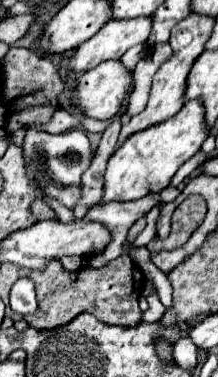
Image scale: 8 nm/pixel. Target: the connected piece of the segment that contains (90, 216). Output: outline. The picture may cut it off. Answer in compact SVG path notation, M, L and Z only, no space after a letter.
M153 194L153 196L145 196L141 200L133 200L133 202L109 202L109 204L97 202L97 204L93 204L93 208L89 208L89 212L83 216L83 220L107 224L107 228L111 232L111 244L105 248L103 254L91 258L89 266L99 268L99 266L105 266L107 262L115 260L117 256L125 254L123 246L125 246L131 224L135 220L139 220L141 216L145 216L157 202L159 202L159 196Z

